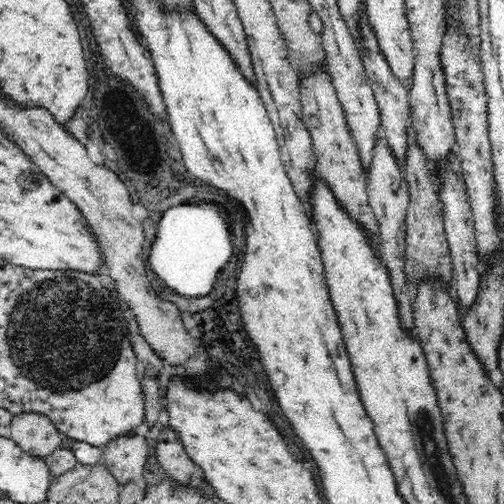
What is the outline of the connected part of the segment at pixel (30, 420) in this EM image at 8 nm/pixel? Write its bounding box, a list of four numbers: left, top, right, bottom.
[9,412,62,459]

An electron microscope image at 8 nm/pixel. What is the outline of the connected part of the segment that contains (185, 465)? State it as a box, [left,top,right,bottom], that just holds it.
[156,428,196,484]

